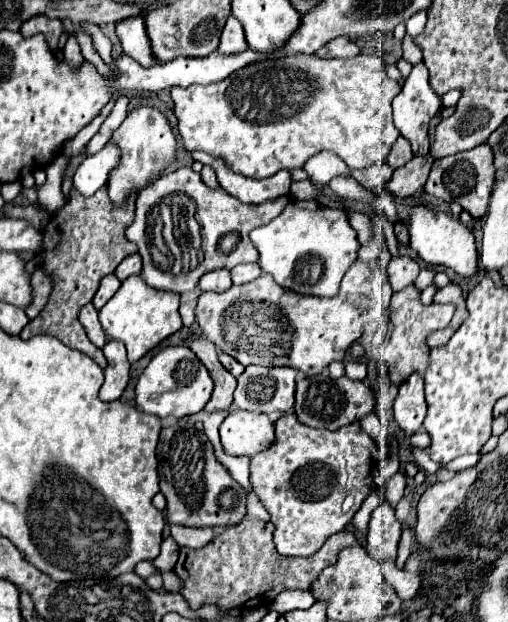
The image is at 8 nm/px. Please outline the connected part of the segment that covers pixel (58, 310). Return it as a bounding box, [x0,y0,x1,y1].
[20,188,138,368]

